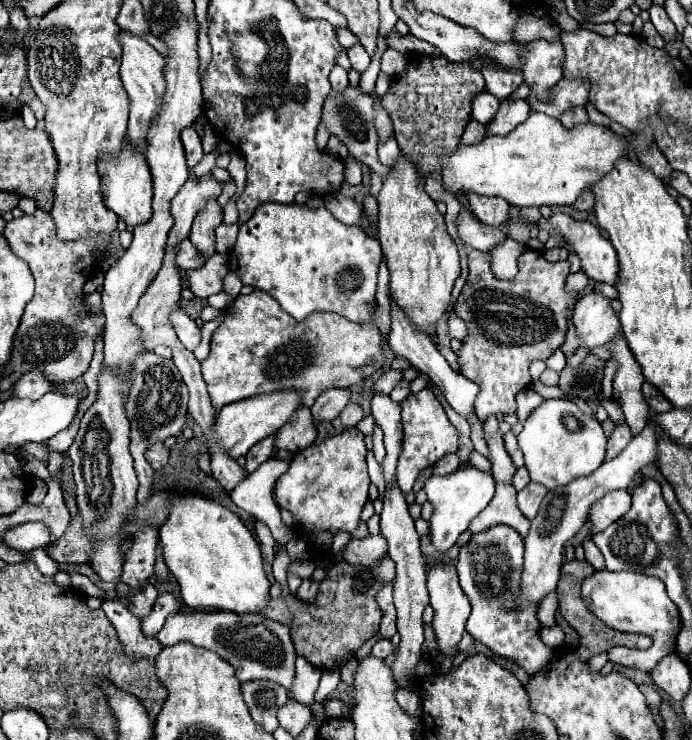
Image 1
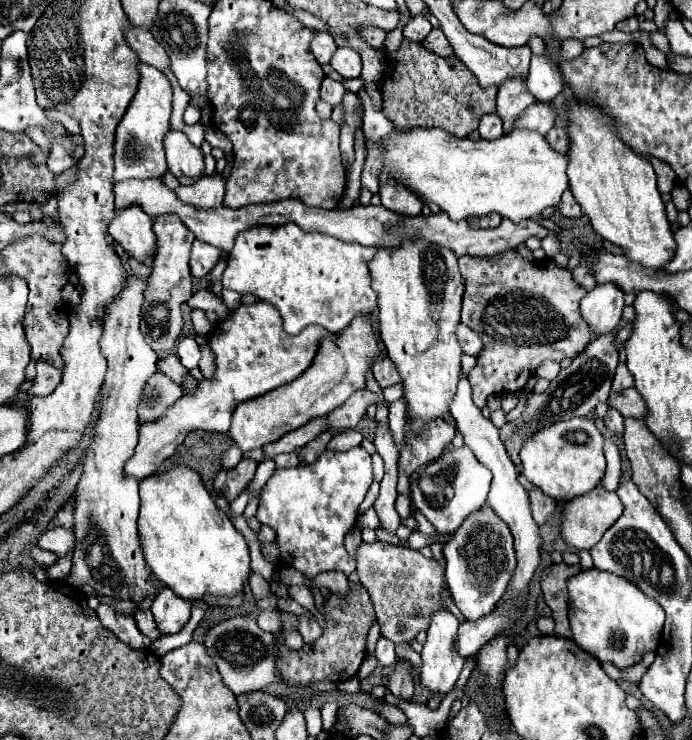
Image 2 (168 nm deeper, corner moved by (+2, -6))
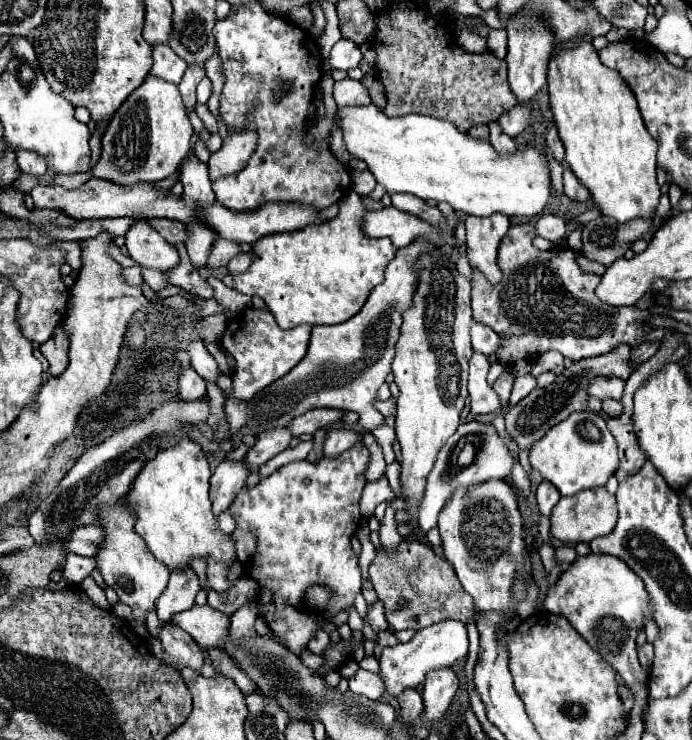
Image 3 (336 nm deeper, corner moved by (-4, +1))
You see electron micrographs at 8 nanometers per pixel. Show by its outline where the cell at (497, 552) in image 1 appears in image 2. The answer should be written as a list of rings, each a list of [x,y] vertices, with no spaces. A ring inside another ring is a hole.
[[[482,506],[464,520],[462,528],[458,528],[450,540],[444,542],[442,552],[446,560],[446,584],[464,618],[478,620],[490,614],[496,608],[496,602],[502,598],[516,566],[512,534],[506,522],[494,514],[490,506]]]

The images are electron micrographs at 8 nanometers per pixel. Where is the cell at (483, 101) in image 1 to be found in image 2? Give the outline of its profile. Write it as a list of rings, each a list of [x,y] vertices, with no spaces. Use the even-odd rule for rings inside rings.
[[[486,114],[486,116],[482,116],[478,132],[480,132],[480,136],[482,136],[484,140],[496,140],[496,138],[504,136],[500,116],[496,116],[496,114]]]

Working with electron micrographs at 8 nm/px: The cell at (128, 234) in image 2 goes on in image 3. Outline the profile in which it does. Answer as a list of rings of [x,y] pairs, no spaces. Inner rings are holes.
[[[146,219],[134,221],[124,237],[130,257],[144,267],[166,271],[180,261],[178,251],[156,229],[152,229]]]

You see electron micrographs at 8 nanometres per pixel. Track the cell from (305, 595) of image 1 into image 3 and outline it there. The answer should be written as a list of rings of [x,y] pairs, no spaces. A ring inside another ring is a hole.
[[[318,629],[318,631],[310,637],[310,641],[308,641],[308,649],[310,649],[312,653],[322,655],[322,653],[324,653],[324,649],[328,647],[328,643],[330,643],[328,633],[326,633],[326,631],[322,631],[322,629]]]

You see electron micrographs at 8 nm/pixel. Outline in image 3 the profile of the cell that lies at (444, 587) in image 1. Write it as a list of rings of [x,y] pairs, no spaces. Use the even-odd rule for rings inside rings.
[[[440,667],[426,675],[422,697],[424,697],[424,715],[430,721],[440,721],[454,693],[458,691],[458,677],[452,667]]]

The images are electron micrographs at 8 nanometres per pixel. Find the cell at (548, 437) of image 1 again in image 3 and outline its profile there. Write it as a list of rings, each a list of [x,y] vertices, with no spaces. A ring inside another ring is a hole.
[[[572,413],[566,421],[554,425],[540,441],[532,445],[530,465],[562,495],[576,495],[578,491],[606,485],[610,475],[618,469],[616,439],[608,431],[606,419],[600,413]]]

